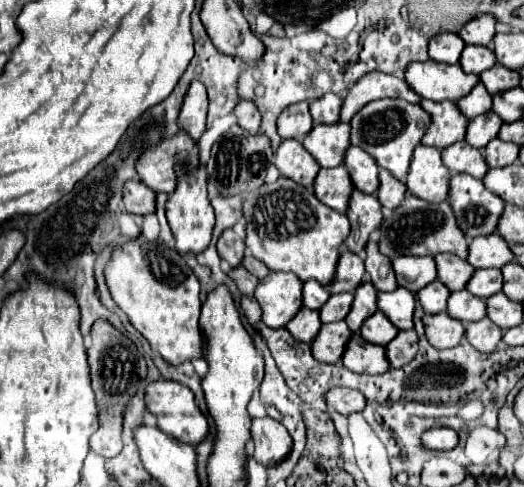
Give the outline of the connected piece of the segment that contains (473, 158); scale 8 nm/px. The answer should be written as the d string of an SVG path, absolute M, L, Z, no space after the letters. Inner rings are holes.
M467 142L451 144L443 150L443 162L451 170L451 174L471 174L473 178L483 178L487 174L487 160L483 160L483 152L469 146Z

